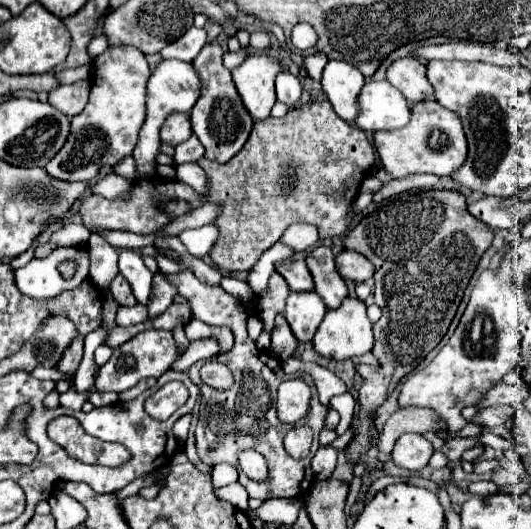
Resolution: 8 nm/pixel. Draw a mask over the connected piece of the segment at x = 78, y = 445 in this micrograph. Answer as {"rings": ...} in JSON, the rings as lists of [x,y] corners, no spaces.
{"rings":[[[57,417],[49,423],[49,437],[59,443],[67,455],[83,463],[117,467],[129,459],[129,451],[119,443],[95,439],[83,431],[75,417]]]}

